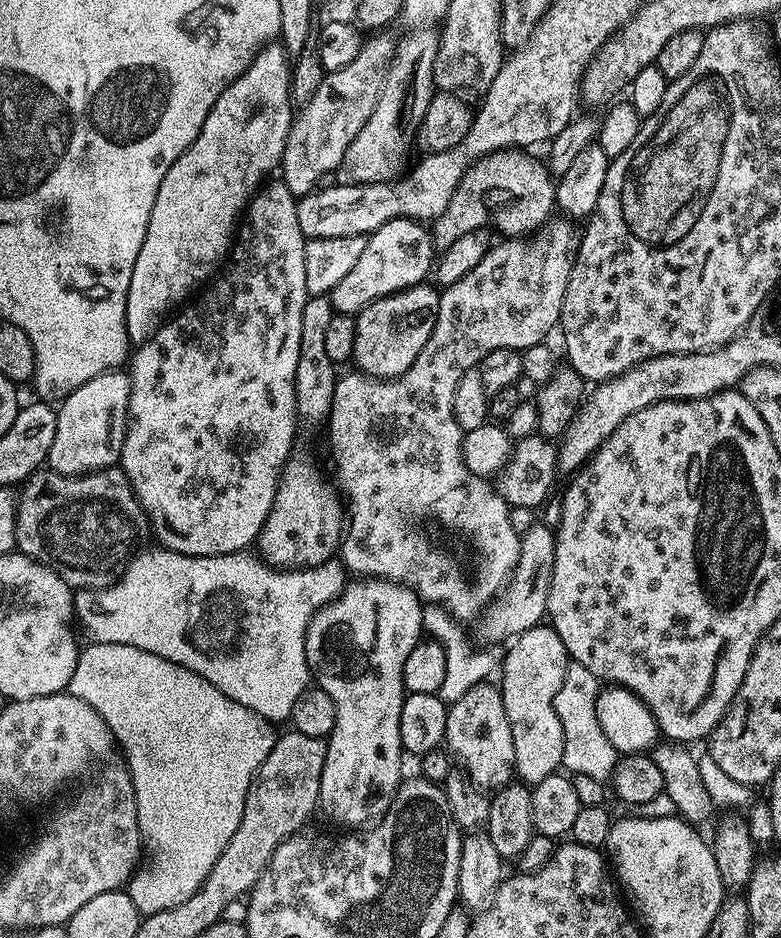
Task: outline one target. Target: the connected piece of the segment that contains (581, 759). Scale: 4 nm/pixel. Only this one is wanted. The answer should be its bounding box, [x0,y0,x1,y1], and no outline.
[554,663,618,781]

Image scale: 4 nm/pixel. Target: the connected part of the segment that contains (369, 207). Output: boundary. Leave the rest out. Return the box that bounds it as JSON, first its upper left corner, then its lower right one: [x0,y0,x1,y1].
[297,132,496,241]

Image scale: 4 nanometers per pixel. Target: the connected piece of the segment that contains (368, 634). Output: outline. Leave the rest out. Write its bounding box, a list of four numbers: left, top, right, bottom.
[306,578,426,825]

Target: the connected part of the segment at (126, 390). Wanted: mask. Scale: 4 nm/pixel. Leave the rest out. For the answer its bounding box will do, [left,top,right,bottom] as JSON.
[46,370,130,477]

